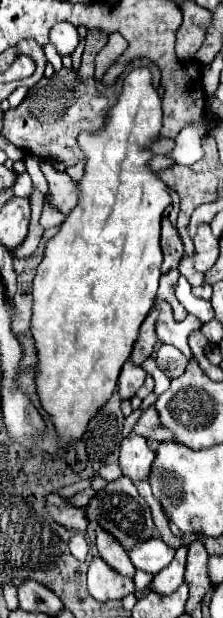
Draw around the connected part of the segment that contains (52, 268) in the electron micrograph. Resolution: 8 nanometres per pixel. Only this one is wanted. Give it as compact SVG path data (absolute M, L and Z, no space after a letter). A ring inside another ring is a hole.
M135 68L131 70L125 80L123 80L123 90L121 96L117 100L117 104L109 110L109 114L105 116L105 126L101 130L97 130L95 134L81 134L79 136L79 146L87 158L87 170L79 182L79 204L67 214L65 222L61 224L61 230L47 242L45 246L45 256L41 260L41 264L37 266L37 274L33 278L33 314L31 314L31 334L35 340L35 348L37 348L37 364L35 364L35 390L39 396L41 406L45 408L45 412L51 416L51 422L57 430L59 436L59 446L67 448L73 442L79 442L83 438L83 434L87 432L87 424L93 416L99 414L99 408L103 408L103 404L107 404L107 398L111 398L115 386L117 386L117 378L121 372L121 366L129 360L131 356L131 348L135 344L135 340L139 338L139 326L145 320L145 316L149 314L149 310L153 308L153 300L157 296L157 286L159 286L159 268L163 262L161 256L161 246L159 246L159 232L161 232L161 214L163 210L171 204L171 196L167 192L167 186L155 176L155 172L151 168L147 168L147 162L153 158L153 154L147 150L147 146L153 144L153 138L157 136L157 132L161 130L161 98L157 94L157 90L153 88L151 82L151 70L149 68Z

